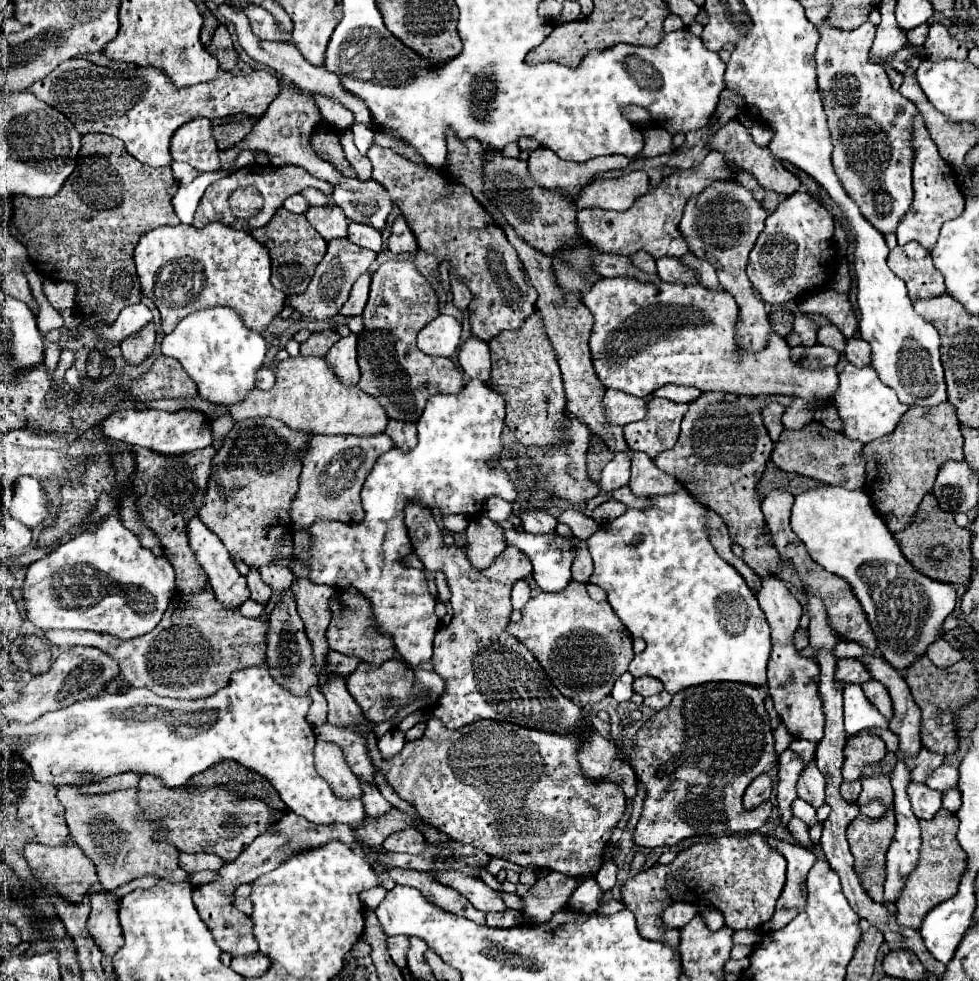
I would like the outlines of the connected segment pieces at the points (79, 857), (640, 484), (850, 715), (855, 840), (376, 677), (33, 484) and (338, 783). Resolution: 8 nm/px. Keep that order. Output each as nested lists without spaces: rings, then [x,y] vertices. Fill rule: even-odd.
[[[31,841],[29,845],[25,845],[23,849],[25,859],[29,861],[29,867],[33,871],[33,875],[41,881],[45,881],[45,885],[55,891],[57,895],[69,899],[69,901],[81,901],[81,897],[91,889],[91,885],[95,885],[97,873],[95,873],[95,865],[91,863],[91,859],[87,859],[83,855],[83,851],[77,845],[57,845],[57,847],[47,847],[47,845],[37,845],[35,841]]]
[[[633,451],[629,487],[637,497],[653,497],[673,493],[677,489],[682,489],[683,485],[679,485],[675,477],[659,471],[647,453]]]
[[[845,685],[843,687],[845,699],[845,731],[849,735],[857,735],[869,727],[887,727],[887,719],[873,709],[873,705],[865,699],[859,685]]]
[[[889,807],[885,811],[885,817],[879,817],[879,819],[871,819],[871,817],[865,817],[865,815],[859,815],[855,817],[849,827],[847,827],[847,841],[849,841],[849,847],[851,847],[851,853],[855,857],[855,871],[867,891],[867,895],[881,903],[883,901],[883,883],[885,883],[885,853],[889,849],[889,843],[893,839],[893,833],[895,833],[895,813],[893,813],[893,807]]]
[[[389,659],[385,665],[369,665],[359,663],[359,667],[349,675],[349,693],[361,707],[363,715],[373,723],[387,721],[397,713],[397,707],[401,707],[411,693],[413,687],[413,669],[405,665],[401,659]]]
[[[19,477],[15,483],[13,499],[5,505],[5,511],[29,529],[43,523],[49,515],[51,499],[47,489],[33,477]]]
[[[317,741],[315,745],[315,769],[331,785],[339,797],[361,797],[361,785],[355,773],[345,765],[345,755],[337,745]]]

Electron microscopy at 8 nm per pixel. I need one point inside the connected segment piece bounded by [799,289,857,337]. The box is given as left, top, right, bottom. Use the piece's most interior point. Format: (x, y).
(835, 306)

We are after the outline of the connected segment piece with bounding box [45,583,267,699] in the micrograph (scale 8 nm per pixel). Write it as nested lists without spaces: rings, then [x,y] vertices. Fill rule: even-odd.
[[[211,585],[199,593],[175,593],[161,623],[151,633],[145,633],[141,637],[121,641],[119,637],[109,637],[107,633],[93,633],[93,631],[45,631],[45,637],[51,645],[57,647],[75,647],[75,645],[87,645],[87,647],[99,647],[107,655],[111,655],[119,667],[121,677],[129,681],[133,687],[145,687],[157,695],[173,697],[173,699],[197,699],[213,695],[217,689],[225,687],[229,683],[229,675],[235,669],[251,667],[251,665],[263,665],[265,663],[265,633],[267,623],[259,619],[247,619],[239,613],[239,609],[227,609],[217,601]]]

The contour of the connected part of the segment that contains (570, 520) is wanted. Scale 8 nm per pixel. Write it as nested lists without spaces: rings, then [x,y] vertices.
[[[565,509],[559,515],[559,523],[567,523],[573,535],[579,539],[589,539],[591,533],[599,529],[599,525],[591,517],[585,517],[581,511],[575,511],[575,509]]]

